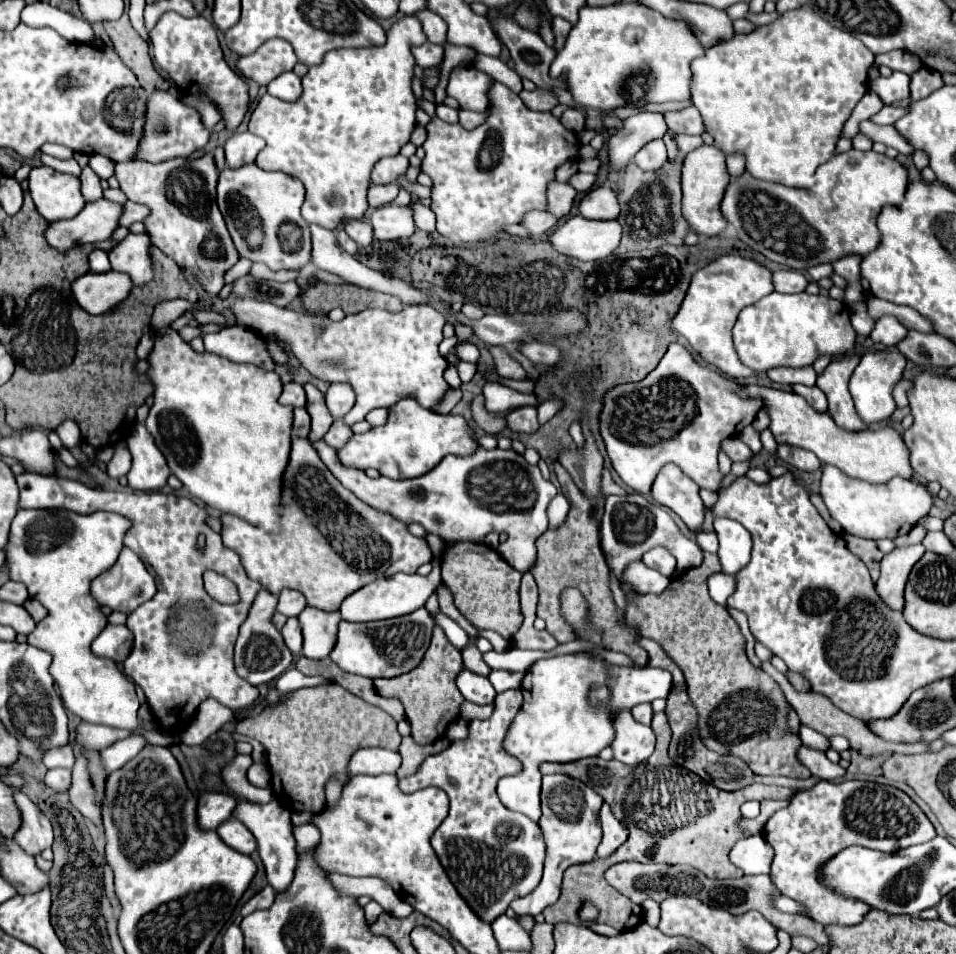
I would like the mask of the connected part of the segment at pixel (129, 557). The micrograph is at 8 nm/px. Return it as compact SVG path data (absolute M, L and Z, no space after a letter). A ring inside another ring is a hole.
M123 549L117 563L101 573L93 583L91 583L91 593L93 597L105 605L105 607L111 607L113 611L123 611L123 613L131 613L133 609L137 609L139 605L143 605L145 601L149 601L153 595L155 595L157 587L155 587L155 579L151 577L151 573L147 571L145 563L139 559L137 553L133 553L131 549Z

